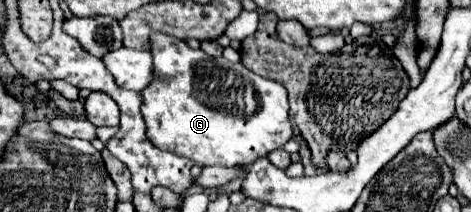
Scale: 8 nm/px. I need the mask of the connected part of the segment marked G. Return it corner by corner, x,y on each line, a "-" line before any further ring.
161,33
151,37
151,53
155,61
155,81
143,91
145,103
141,113
147,123
147,137
159,149
193,159
199,167
249,167
253,161
281,149
293,137
287,91
277,81
249,71
243,63
229,63
227,59
209,57
201,49
191,49
185,41
175,41
175,37

